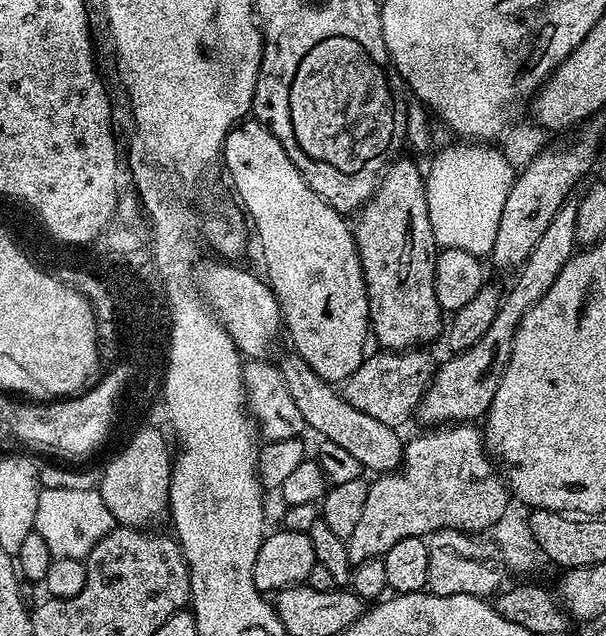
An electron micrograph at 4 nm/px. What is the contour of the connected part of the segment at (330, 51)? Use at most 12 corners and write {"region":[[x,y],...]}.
{"region":[[326,38],[290,86],[298,146],[352,173],[362,93],[350,64],[377,64],[361,45]]}

